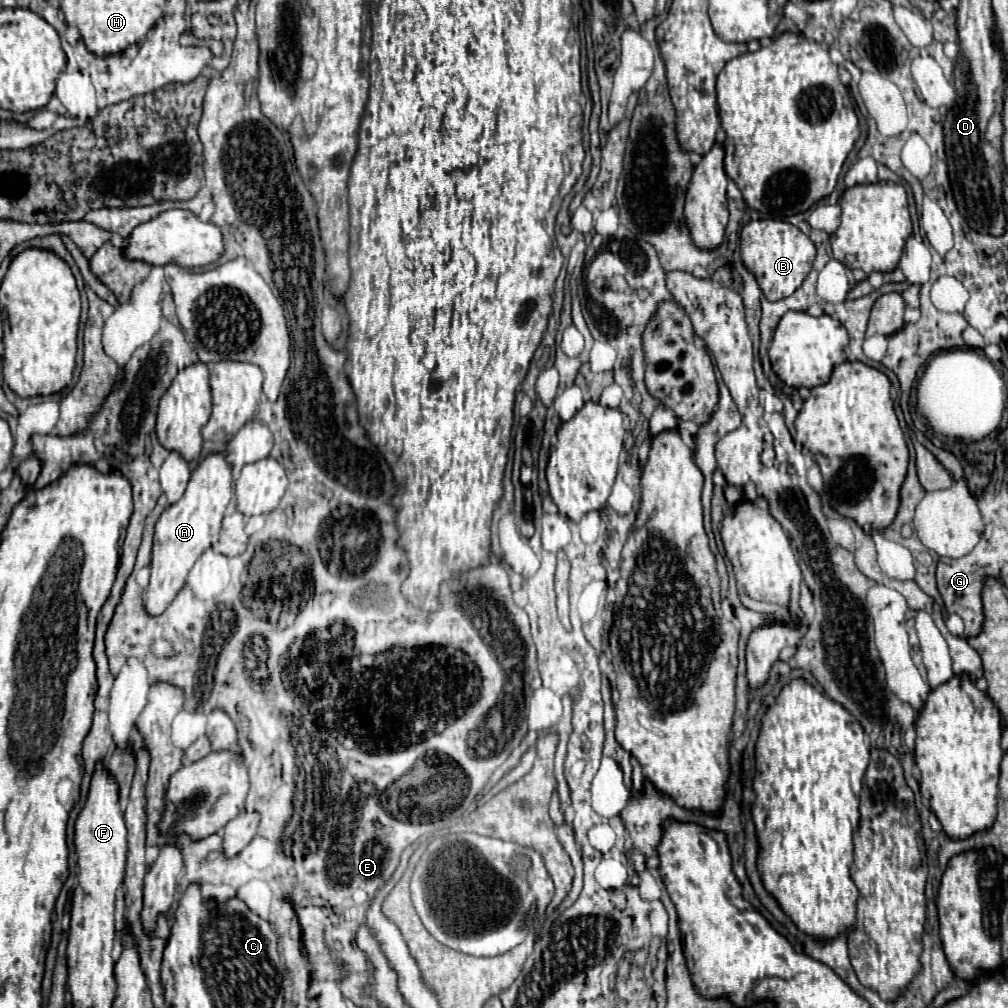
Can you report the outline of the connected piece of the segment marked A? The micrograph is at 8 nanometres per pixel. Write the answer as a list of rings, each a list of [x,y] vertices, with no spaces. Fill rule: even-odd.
[[[213,453],[205,457],[199,467],[193,471],[191,481],[185,489],[185,495],[169,505],[155,525],[153,541],[153,559],[151,559],[151,581],[145,593],[145,611],[149,617],[161,615],[175,595],[183,589],[185,577],[193,563],[201,557],[205,549],[211,547],[221,529],[221,519],[225,507],[233,495],[231,489],[231,467],[225,461],[225,453]]]

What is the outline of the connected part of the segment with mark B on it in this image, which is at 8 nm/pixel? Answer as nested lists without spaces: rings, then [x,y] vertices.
[[[775,219],[751,221],[741,229],[739,243],[743,265],[755,275],[763,295],[769,301],[785,299],[795,289],[799,289],[803,279],[809,275],[815,259],[815,245],[811,243],[811,239],[805,233],[801,233],[795,225],[785,221]]]

